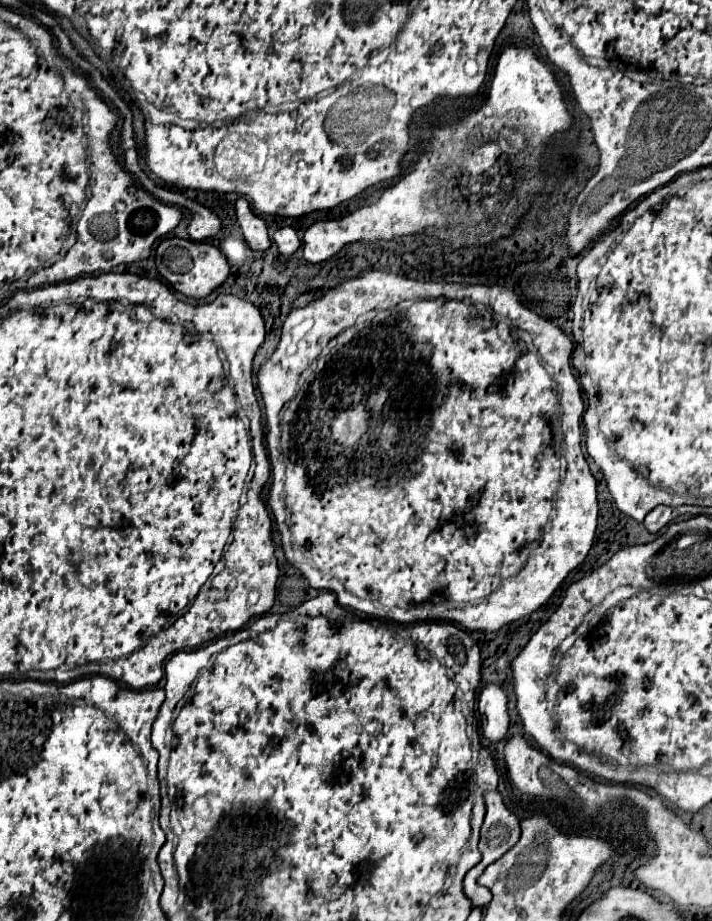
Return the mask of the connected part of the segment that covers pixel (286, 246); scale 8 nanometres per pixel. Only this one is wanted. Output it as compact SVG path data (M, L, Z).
M281 227L273 235L273 241L275 241L275 245L277 245L281 255L293 255L299 249L299 245L301 245L301 241L297 237L297 231L293 227Z

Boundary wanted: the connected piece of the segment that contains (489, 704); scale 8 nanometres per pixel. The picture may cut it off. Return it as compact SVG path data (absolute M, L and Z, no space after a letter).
M487 685L479 693L479 713L485 739L491 743L503 741L507 737L511 719L507 709L507 695L499 685Z

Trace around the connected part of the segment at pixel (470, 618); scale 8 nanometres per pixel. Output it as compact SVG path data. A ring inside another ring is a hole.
M367 269L361 271L357 277L343 279L337 287L327 289L319 299L307 303L305 307L291 309L289 313L291 315L287 315L283 323L283 333L277 349L256 374L258 390L265 406L266 428L269 430L269 422L275 422L273 425L277 425L273 427L273 431L269 431L269 449L283 447L285 457L282 485L276 482L272 484L267 505L275 519L287 561L301 571L301 575L309 581L313 589L331 590L337 595L337 601L341 605L359 609L369 615L379 615L381 619L393 619L403 625L427 619L455 621L469 631L495 633L501 627L544 606L555 593L555 589L561 585L561 581L585 561L595 541L595 529L599 519L597 481L591 475L583 453L581 419L585 413L585 403L581 399L579 379L575 377L569 363L571 353L575 349L573 339L561 327L525 307L519 301L517 293L507 287L410 279L375 269ZM473 303L487 303L490 309L477 309ZM491 309L499 315L507 315L509 319L513 319L515 327L529 331L529 335L533 337L533 345L537 347L539 355L543 355L543 363L547 363L547 367L555 371L555 387L559 387L559 397L553 387L553 377L541 363L541 357L529 351L525 341L521 341L507 323L497 321Z

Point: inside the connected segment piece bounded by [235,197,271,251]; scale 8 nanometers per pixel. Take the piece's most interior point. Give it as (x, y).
(254, 229)

